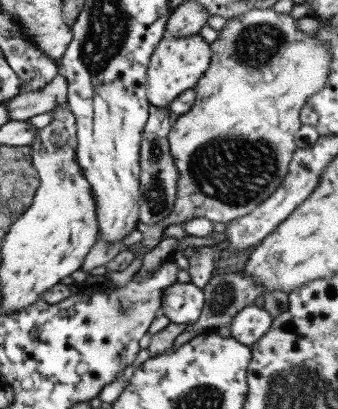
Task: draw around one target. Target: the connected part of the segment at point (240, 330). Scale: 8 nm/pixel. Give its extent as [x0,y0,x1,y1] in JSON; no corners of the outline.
[228,303,271,347]

